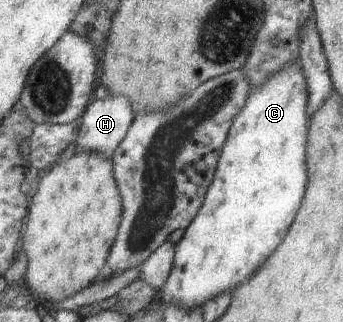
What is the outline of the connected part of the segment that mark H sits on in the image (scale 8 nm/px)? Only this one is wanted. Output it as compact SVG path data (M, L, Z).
M107 96L92 101L81 117L75 151L102 153L113 159L134 120L132 102L127 97Z

